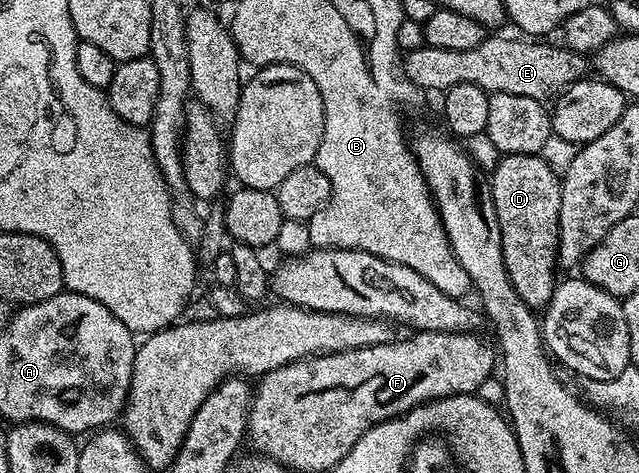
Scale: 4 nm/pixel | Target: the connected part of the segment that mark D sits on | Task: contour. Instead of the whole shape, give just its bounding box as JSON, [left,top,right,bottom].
[490,155,561,308]

